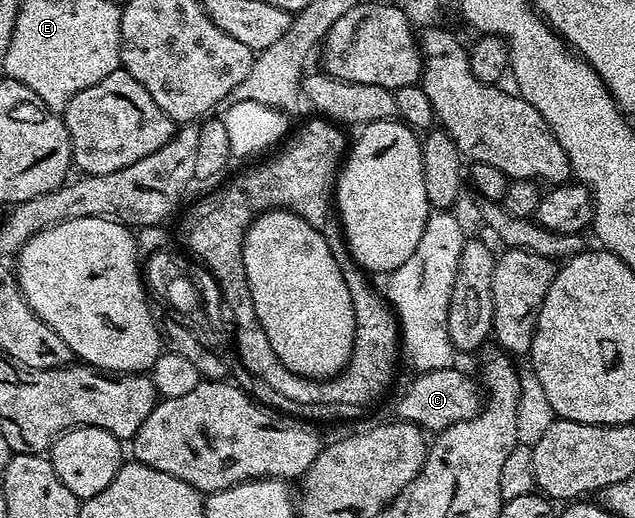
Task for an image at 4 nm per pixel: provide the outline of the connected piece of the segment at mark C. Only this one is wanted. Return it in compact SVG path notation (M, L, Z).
M459 367L420 373L409 383L408 393L401 395L400 402L396 405L395 416L399 418L399 420L408 421L411 425L417 425L419 429L425 431L431 431L431 429L433 429L433 431L448 429L454 423L462 423L480 412L482 408L482 389L477 382L476 385Z

